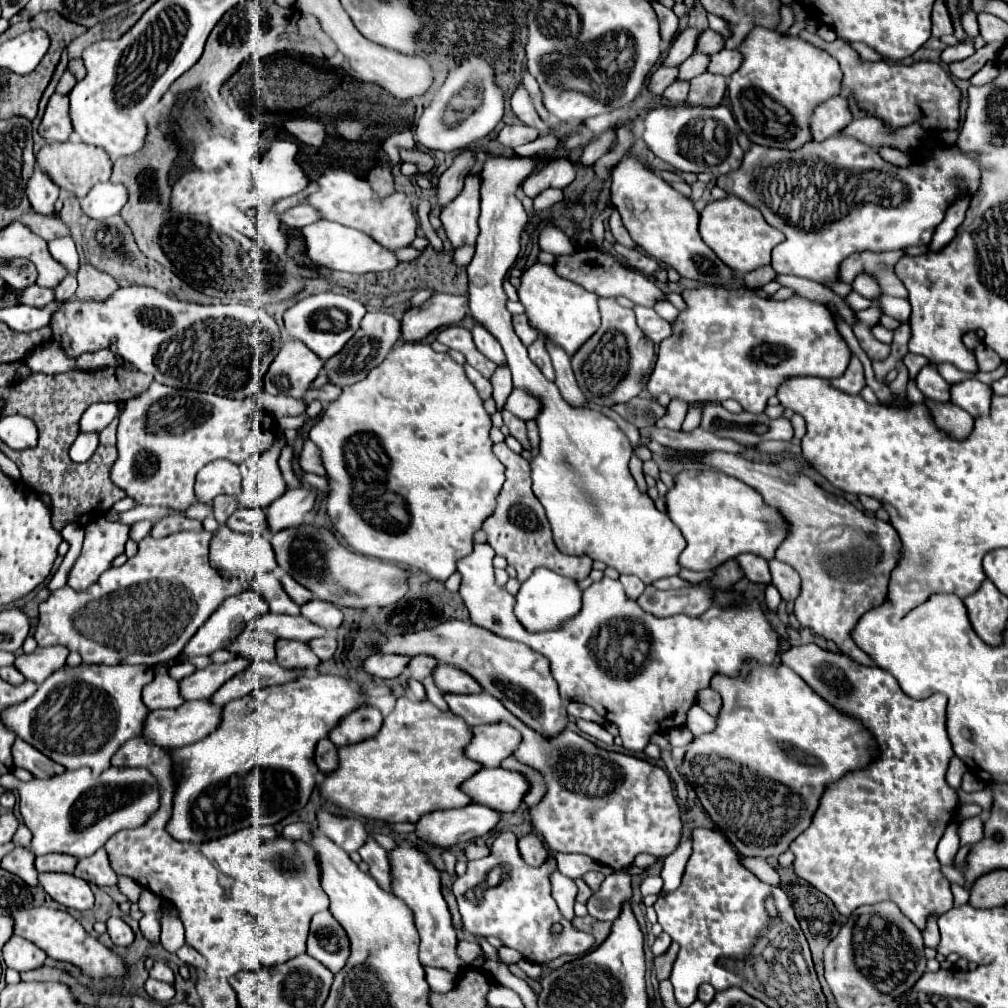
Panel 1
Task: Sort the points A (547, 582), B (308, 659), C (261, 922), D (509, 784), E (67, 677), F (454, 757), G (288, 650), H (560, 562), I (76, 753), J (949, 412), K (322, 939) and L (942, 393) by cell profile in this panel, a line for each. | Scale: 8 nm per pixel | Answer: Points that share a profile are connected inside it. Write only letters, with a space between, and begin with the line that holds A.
A
B G
C
D
E I
F
H
J
K
L

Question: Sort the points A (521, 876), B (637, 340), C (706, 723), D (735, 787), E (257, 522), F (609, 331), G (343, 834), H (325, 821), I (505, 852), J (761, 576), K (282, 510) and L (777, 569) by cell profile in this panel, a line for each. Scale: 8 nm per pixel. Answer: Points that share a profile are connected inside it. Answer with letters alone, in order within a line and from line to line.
A I
B F
C
D
E
G H
J
K
L

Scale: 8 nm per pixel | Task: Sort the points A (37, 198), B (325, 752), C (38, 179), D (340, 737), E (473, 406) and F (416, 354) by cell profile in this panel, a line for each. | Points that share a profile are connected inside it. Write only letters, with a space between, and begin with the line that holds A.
A C
B
D
E F

